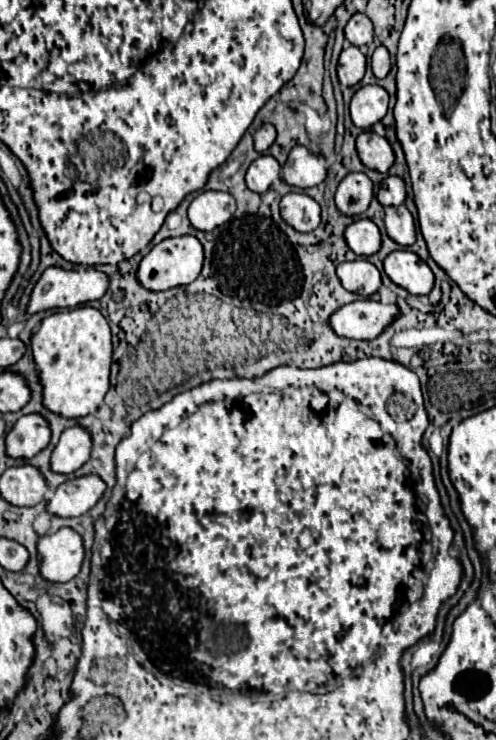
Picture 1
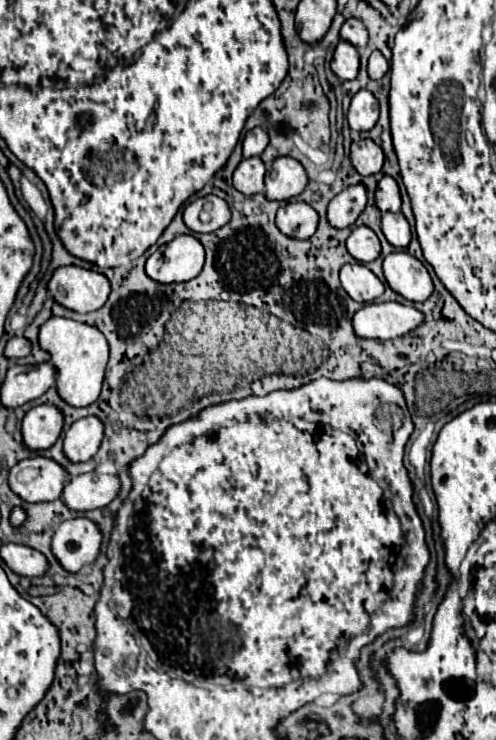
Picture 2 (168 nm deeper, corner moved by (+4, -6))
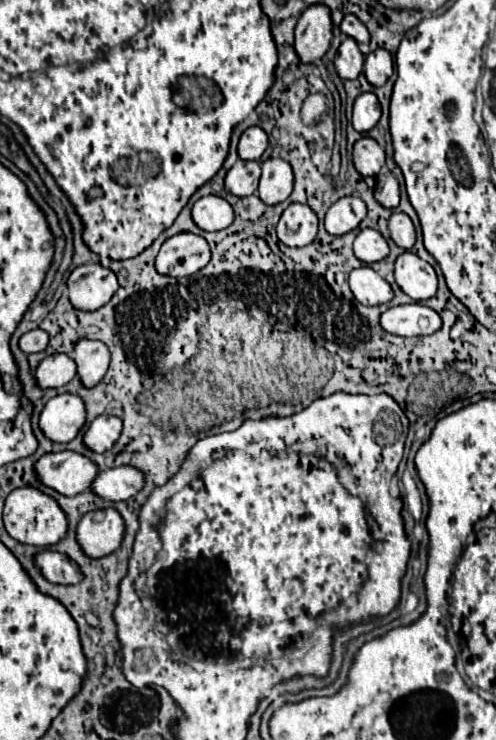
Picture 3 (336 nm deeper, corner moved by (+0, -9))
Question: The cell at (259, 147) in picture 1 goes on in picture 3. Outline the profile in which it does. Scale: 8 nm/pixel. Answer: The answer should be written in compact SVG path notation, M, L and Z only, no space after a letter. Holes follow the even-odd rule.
M248 127L238 141L238 157L244 161L258 161L268 147L268 135L260 127Z

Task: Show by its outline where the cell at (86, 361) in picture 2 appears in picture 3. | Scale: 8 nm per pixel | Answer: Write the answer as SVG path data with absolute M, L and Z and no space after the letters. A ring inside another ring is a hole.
M82 339L76 343L74 361L78 365L78 375L82 377L84 385L96 385L110 363L110 351L102 341Z

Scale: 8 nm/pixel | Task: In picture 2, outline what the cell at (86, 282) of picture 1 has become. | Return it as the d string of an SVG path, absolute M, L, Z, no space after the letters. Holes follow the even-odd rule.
M80 266L56 268L48 294L60 306L74 312L94 312L104 306L110 294L110 282L104 274Z

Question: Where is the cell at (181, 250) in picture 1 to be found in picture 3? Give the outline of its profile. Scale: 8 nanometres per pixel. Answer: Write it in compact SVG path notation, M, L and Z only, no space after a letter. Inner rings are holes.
M176 233L168 237L156 257L156 269L162 275L184 277L200 271L210 261L210 247L204 237L194 233Z

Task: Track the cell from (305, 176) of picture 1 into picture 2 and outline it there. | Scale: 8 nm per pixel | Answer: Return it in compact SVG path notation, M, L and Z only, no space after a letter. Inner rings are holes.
M276 158L272 170L266 174L266 198L290 200L304 192L308 186L308 174L304 166L294 158Z

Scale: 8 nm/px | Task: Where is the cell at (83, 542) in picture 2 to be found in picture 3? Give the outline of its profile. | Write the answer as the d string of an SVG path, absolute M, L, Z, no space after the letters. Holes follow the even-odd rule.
M114 507L86 513L78 525L78 541L88 557L106 557L116 551L124 539L124 519Z

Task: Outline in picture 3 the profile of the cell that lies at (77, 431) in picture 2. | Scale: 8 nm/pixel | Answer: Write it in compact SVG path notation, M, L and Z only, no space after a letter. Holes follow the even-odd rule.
M100 415L90 423L88 431L84 433L84 443L86 443L86 447L90 447L96 453L104 453L118 441L120 433L122 433L120 417Z

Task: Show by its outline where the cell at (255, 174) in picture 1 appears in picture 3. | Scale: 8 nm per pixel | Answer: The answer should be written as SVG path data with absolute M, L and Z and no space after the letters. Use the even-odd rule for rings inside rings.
M238 159L236 165L230 167L224 177L224 189L236 197L246 197L256 193L258 179L260 179L260 163Z

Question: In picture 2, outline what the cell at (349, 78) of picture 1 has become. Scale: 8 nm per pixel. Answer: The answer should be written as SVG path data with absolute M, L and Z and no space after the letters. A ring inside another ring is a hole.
M340 42L336 46L336 52L334 52L334 58L332 58L330 66L332 66L332 72L340 80L354 80L358 76L358 66L360 66L356 48L348 42Z

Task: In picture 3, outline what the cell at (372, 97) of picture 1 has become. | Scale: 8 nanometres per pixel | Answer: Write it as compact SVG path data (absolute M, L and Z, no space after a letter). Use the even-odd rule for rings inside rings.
M360 93L354 101L352 125L356 131L366 133L370 131L380 119L380 103L374 93Z

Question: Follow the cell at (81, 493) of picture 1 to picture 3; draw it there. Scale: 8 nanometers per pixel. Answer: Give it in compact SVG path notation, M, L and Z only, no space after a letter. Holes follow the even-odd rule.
M120 465L100 471L92 485L92 491L108 501L126 501L134 497L144 487L144 483L144 473L138 467Z

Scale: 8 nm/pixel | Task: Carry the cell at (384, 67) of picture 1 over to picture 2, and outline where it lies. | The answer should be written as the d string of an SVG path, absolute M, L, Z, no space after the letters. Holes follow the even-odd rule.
M374 50L374 52L370 54L370 60L368 60L368 76L370 76L372 80L380 80L388 70L390 70L388 60L382 56L382 52Z

